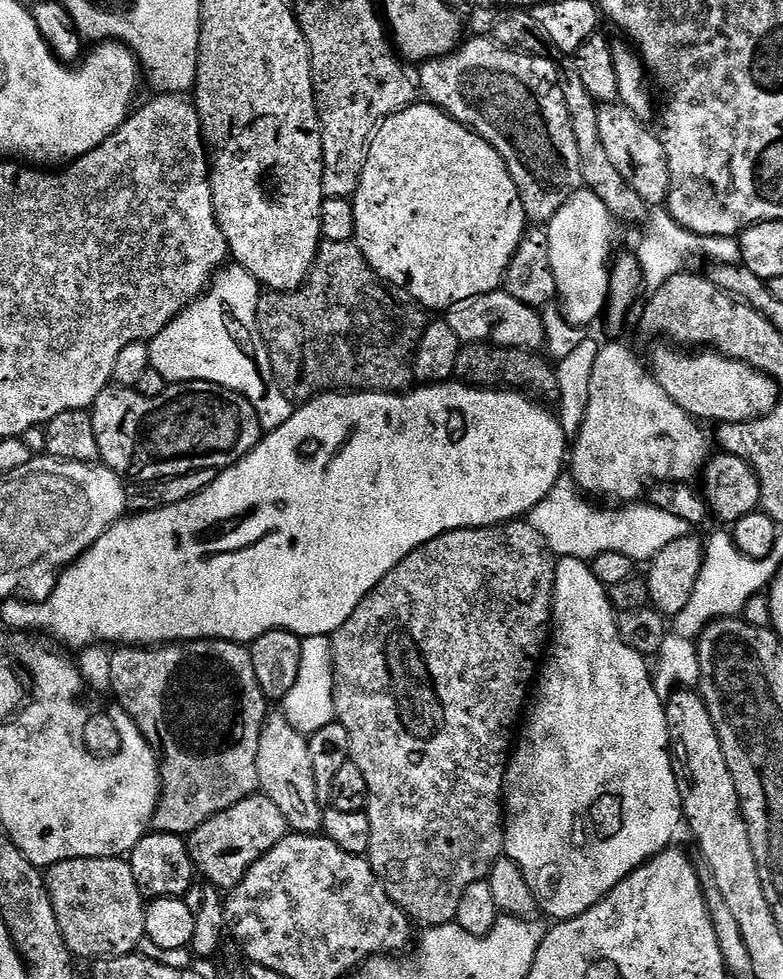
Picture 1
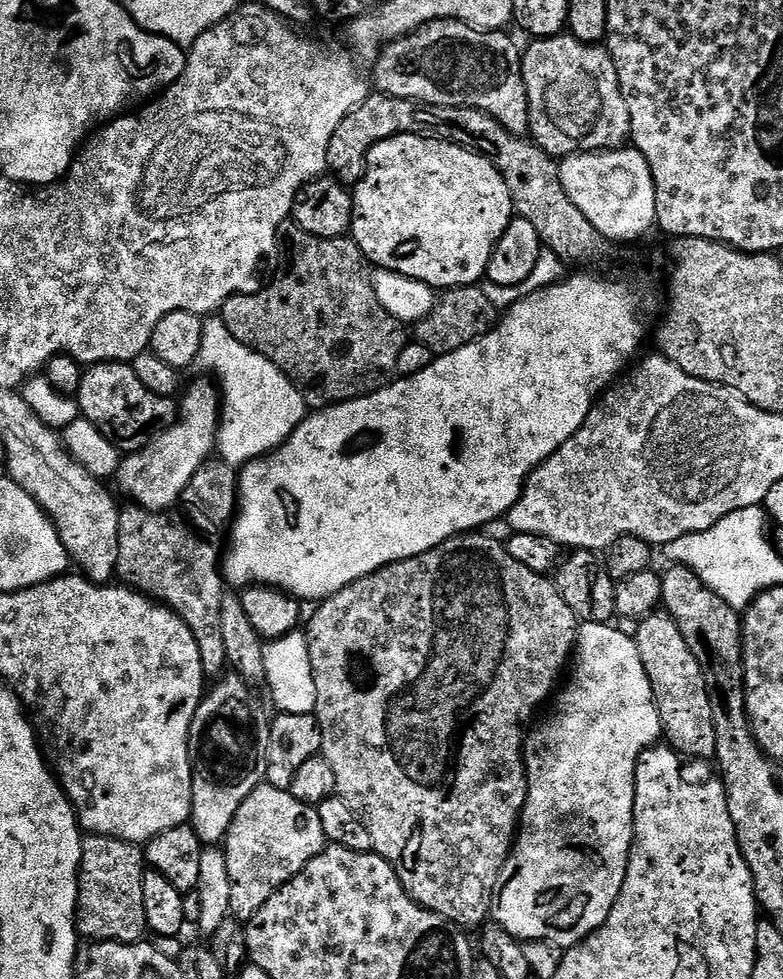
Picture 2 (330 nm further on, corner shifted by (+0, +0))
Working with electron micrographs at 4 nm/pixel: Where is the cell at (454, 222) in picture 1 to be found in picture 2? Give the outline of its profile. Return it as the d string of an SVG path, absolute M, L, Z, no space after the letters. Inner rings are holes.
M405 134L402 136L391 136L382 142L378 142L368 151L368 159L364 165L364 177L351 189L352 193L352 227L350 229L351 239L362 250L365 261L376 268L385 268L391 272L402 274L406 278L414 278L423 284L429 284L433 290L447 290L450 288L466 288L476 286L485 279L490 254L502 238L506 226L514 218L514 209L510 190L506 190L506 182L500 171L477 152L452 144L448 140L434 140L431 136L414 136Z

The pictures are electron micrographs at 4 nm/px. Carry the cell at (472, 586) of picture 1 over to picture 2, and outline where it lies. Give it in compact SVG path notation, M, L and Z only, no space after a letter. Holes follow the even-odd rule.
M484 534L453 536L451 540L434 546L434 550L426 550L426 554L418 554L414 558L406 558L396 564L387 564L386 567L380 568L377 572L370 574L366 578L358 578L358 582L346 586L341 592L334 594L332 599L323 601L317 607L320 609L313 614L308 628L306 624L306 639L308 641L308 649L310 650L310 666L314 674L314 690L316 691L316 710L314 715L316 721L320 723L320 729L322 730L322 746L320 747L320 751L326 758L326 762L330 762L330 767L334 769L336 795L344 799L346 806L350 806L350 810L354 810L354 814L360 819L362 826L366 826L366 830L370 833L372 851L376 855L381 856L386 862L390 862L390 866L398 874L398 878L402 882L402 886L406 890L408 897L416 904L422 905L426 910L438 914L442 919L448 920L464 930L469 930L468 928L473 928L473 930L479 929L489 919L492 911L491 899L496 890L496 883L502 874L502 866L508 861L508 853L512 851L520 822L520 811L523 810L524 804L528 800L528 773L524 770L524 745L526 743L524 711L527 708L538 707L548 695L551 697L557 691L558 685L561 683L560 671L564 667L564 671L569 667L570 657L573 655L576 647L576 633L578 631L578 621L574 610L570 610L570 606L566 606L566 598L562 598L562 594L558 594L555 583L548 576L539 576L534 570L526 570L526 566L522 566L522 562L518 562L515 558L510 558L507 547L501 541L499 544L492 536L480 535Z

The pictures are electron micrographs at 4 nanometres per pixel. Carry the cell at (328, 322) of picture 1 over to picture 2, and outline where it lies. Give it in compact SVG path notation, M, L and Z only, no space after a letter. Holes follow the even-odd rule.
M299 230L291 231L285 231L278 244L280 277L270 281L261 292L252 290L231 296L219 308L218 316L226 330L230 330L238 342L274 362L274 366L290 378L298 394L302 394L305 405L312 410L357 400L391 384L396 376L398 354L402 354L410 336L404 333L407 332L405 325L389 314L382 302L378 302L362 250L351 238L331 240Z

